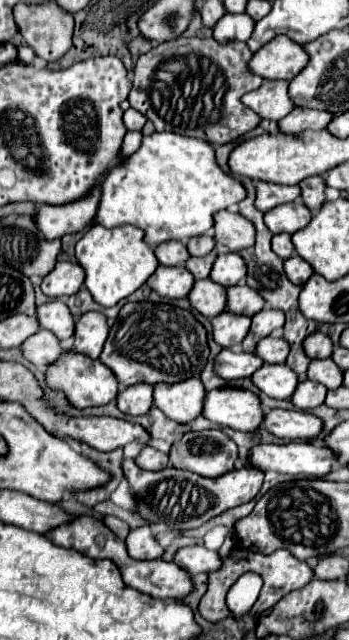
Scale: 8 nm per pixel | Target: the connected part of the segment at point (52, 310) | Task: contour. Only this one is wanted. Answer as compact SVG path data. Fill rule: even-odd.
M52 300L38 306L38 322L40 328L54 332L60 340L66 340L74 334L74 318L62 300Z

